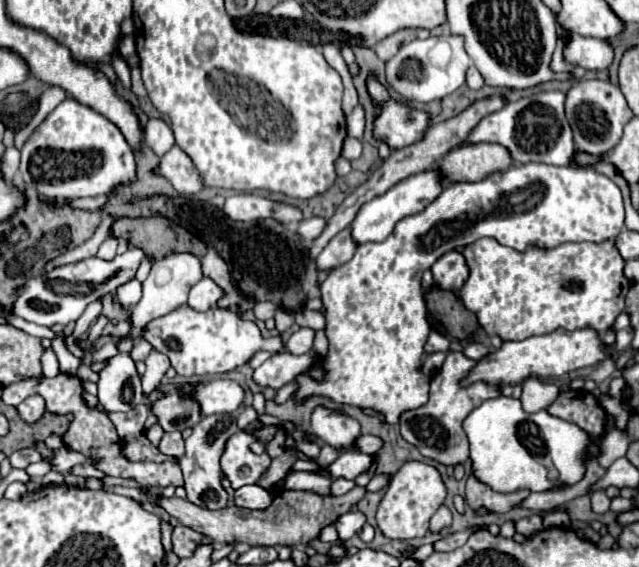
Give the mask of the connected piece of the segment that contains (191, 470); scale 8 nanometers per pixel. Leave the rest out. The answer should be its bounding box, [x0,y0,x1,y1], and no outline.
[179,414,237,510]

